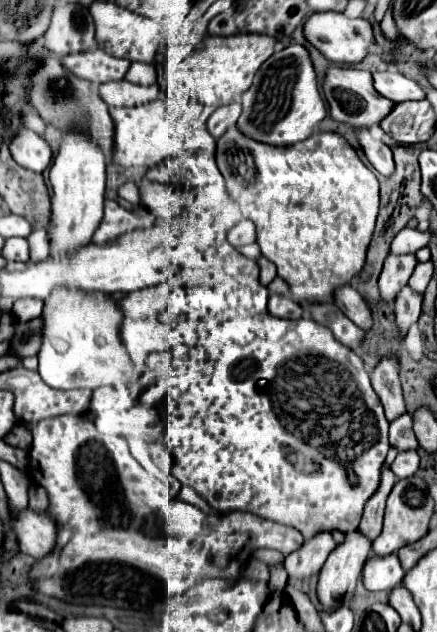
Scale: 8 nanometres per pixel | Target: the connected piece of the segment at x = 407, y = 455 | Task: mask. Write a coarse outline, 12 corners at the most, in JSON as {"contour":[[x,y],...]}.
{"contour":[[404,450],[390,468],[398,478],[408,478],[418,470],[416,450]]}

